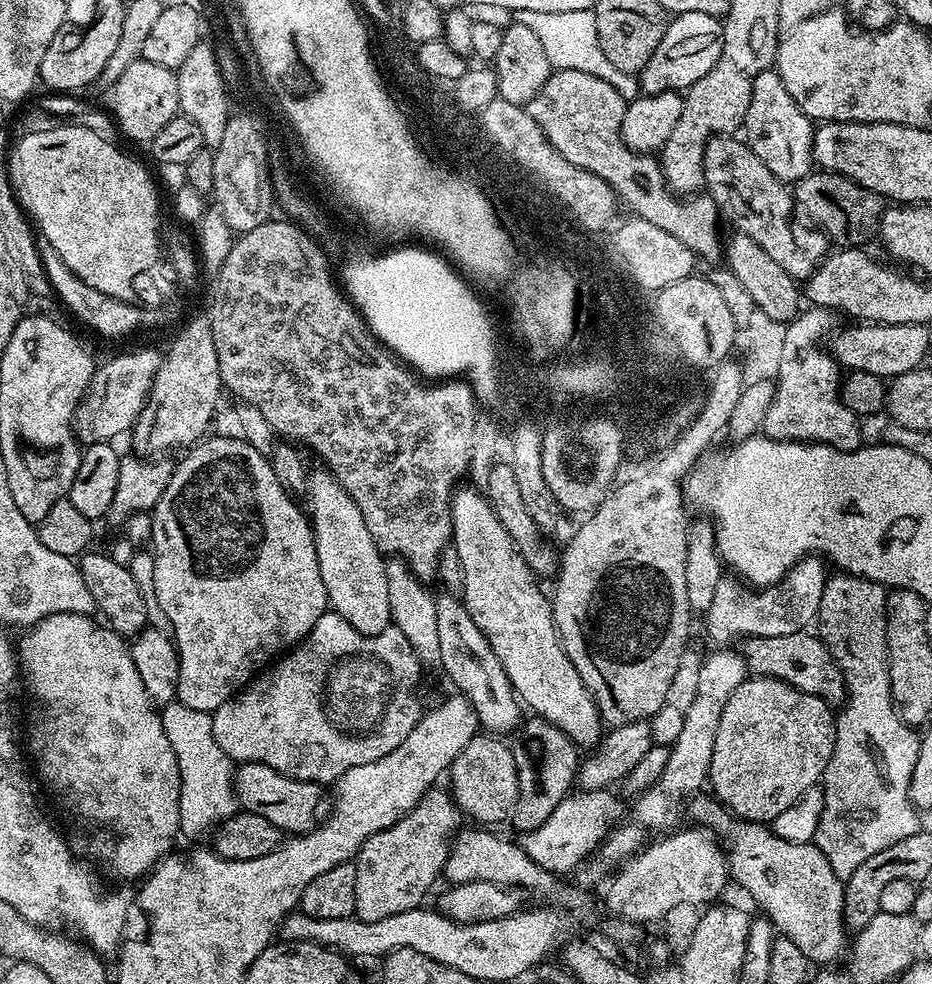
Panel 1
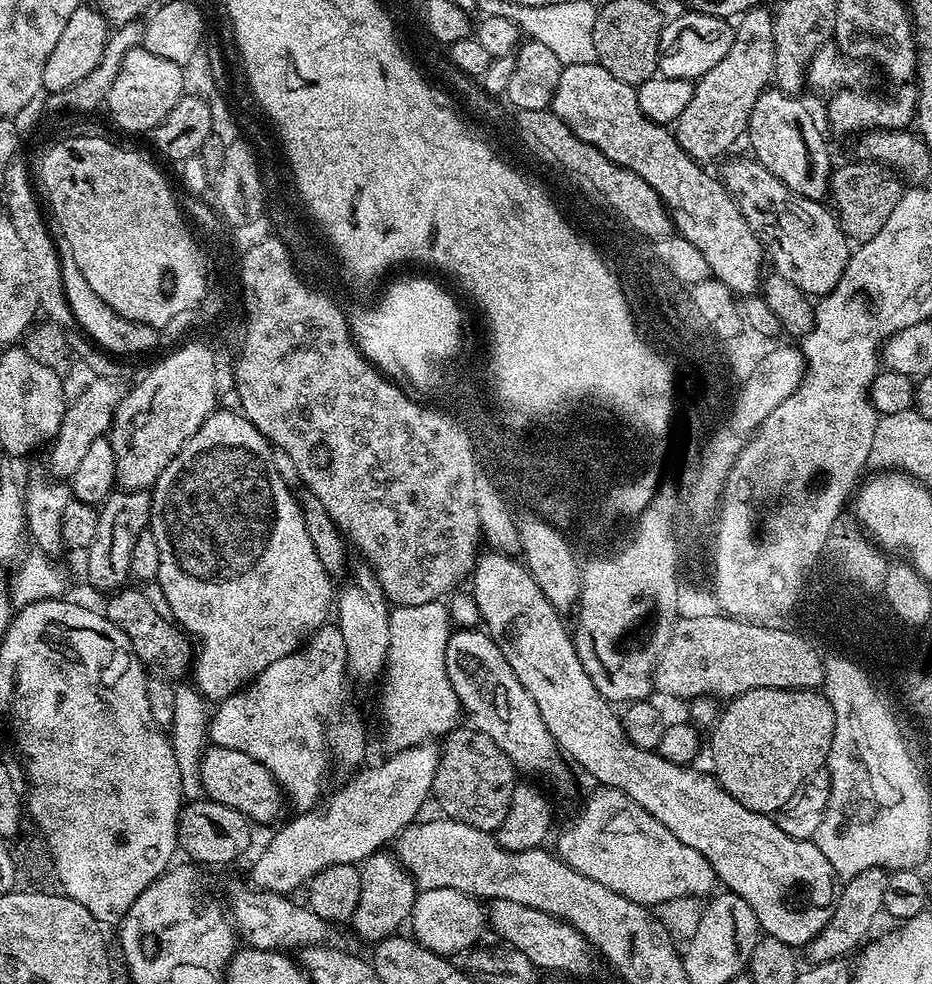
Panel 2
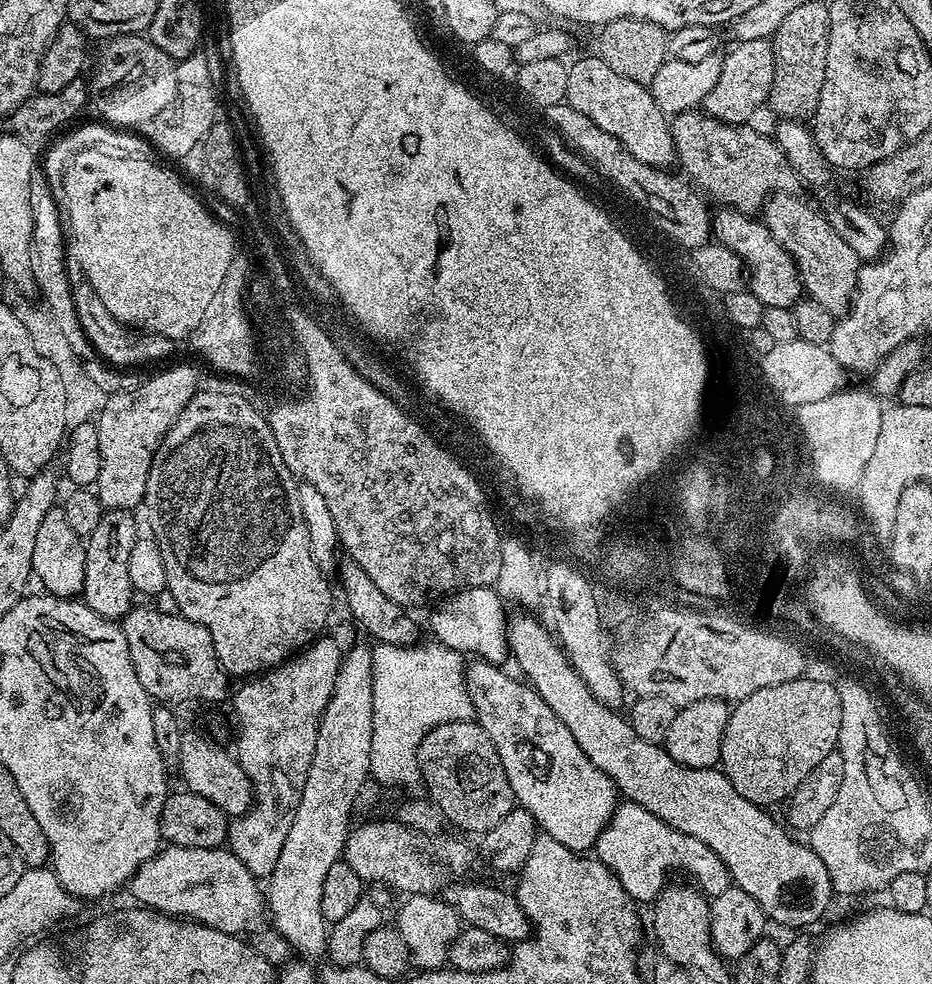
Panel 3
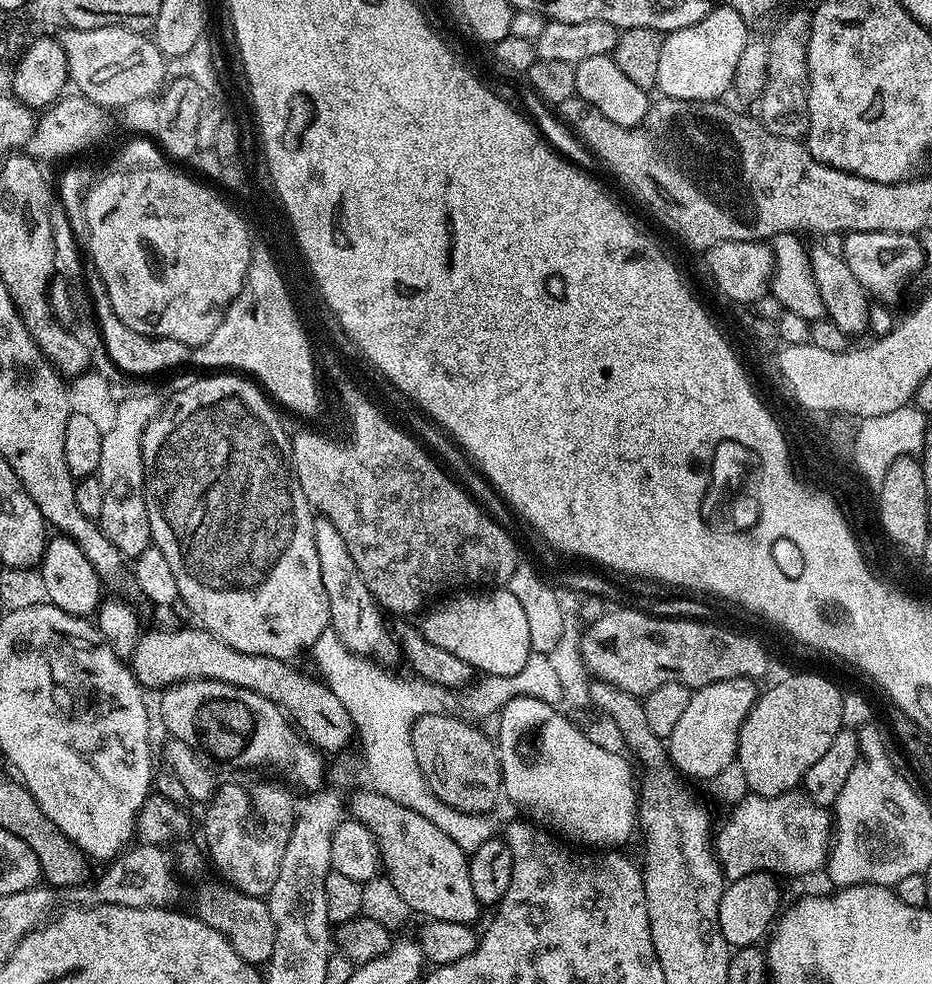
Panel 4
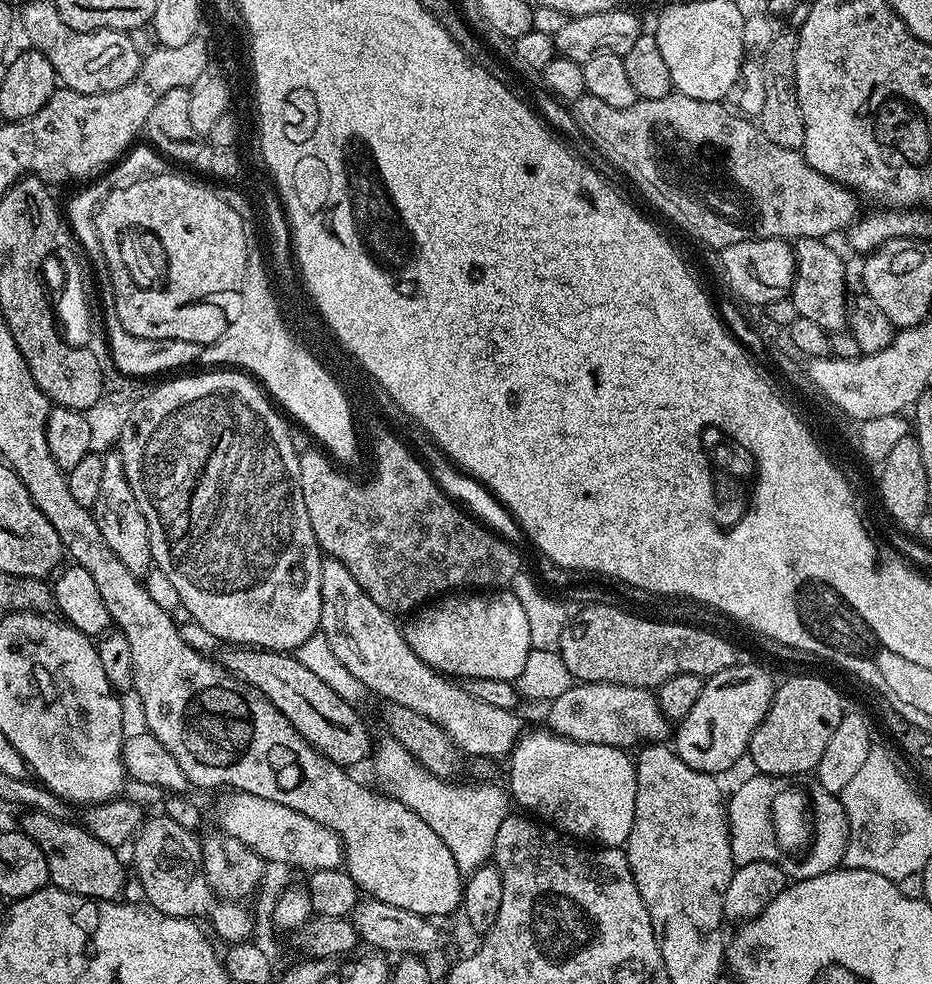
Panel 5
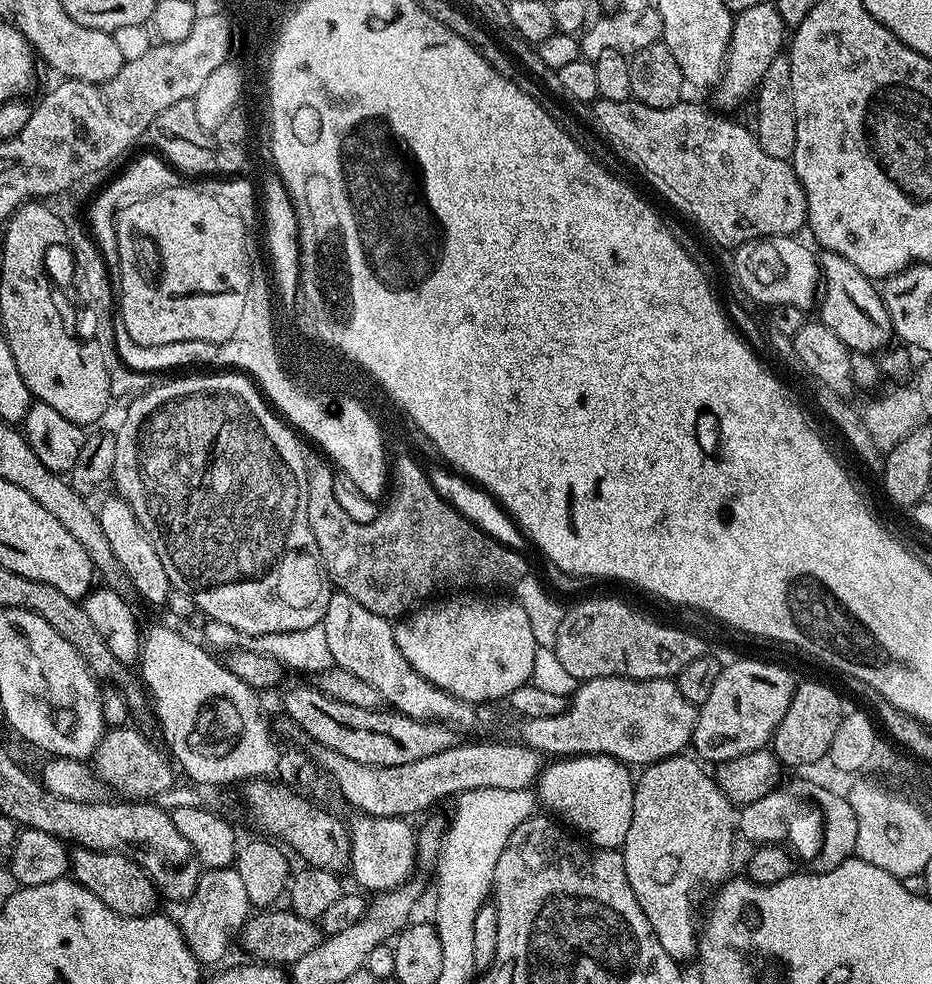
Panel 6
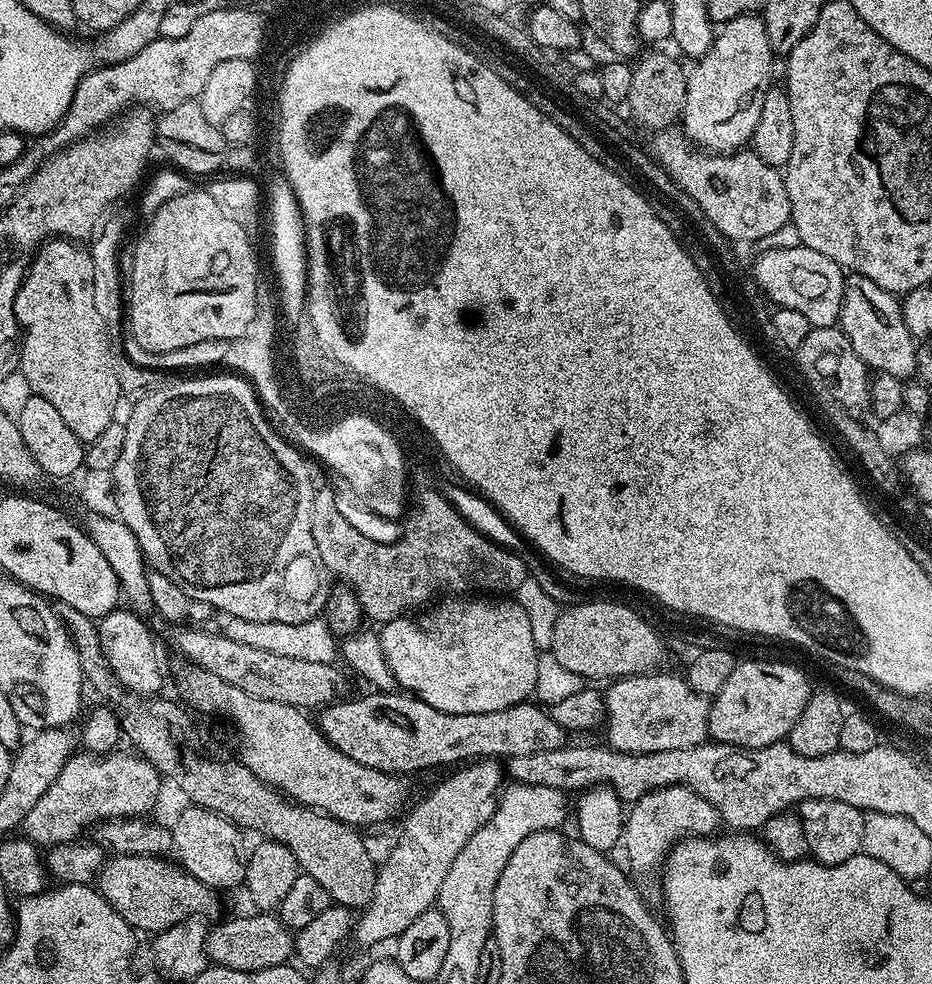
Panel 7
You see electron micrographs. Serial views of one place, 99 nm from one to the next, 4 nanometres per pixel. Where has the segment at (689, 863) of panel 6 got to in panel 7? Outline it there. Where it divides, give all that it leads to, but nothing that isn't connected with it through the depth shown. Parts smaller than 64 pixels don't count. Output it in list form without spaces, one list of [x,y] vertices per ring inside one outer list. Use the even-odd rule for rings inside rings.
[[[685,784],[656,788],[627,809],[622,837],[622,847],[628,851],[627,867],[633,873],[652,872],[655,868],[657,871],[679,840],[690,836],[712,836],[721,824],[718,810]]]

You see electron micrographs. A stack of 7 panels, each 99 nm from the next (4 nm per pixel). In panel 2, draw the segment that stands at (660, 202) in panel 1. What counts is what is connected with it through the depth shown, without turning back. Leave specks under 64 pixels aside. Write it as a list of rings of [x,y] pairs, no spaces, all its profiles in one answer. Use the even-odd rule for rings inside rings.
[[[565,64],[562,78],[558,78],[558,90],[554,90],[550,110],[555,116],[562,118],[562,122],[570,126],[570,130],[578,138],[582,138],[582,142],[594,146],[602,154],[606,154],[610,162],[642,178],[642,182],[646,182],[660,195],[661,201],[667,205],[666,211],[672,218],[675,231],[683,240],[690,242],[690,246],[694,246],[702,254],[702,258],[706,258],[711,279],[722,282],[740,298],[755,296],[761,291],[766,253],[754,230],[750,230],[746,218],[742,218],[742,210],[717,177],[715,180],[710,173],[703,172],[700,169],[703,167],[688,157],[675,135],[665,125],[655,124],[653,120],[646,118],[646,114],[642,114],[633,85],[622,82],[622,78],[614,78],[614,74],[610,74],[610,70],[606,70],[601,64]]]

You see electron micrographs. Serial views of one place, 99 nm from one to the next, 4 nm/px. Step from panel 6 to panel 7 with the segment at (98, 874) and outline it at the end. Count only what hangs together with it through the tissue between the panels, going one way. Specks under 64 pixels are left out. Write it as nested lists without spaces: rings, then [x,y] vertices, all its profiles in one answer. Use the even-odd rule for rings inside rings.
[[[113,855],[100,870],[98,891],[104,900],[116,913],[125,920],[137,933],[155,934],[165,932],[170,926],[182,922],[191,916],[209,918],[220,912],[220,900],[217,889],[198,882],[190,873],[184,871],[179,863],[158,856],[122,856]]]

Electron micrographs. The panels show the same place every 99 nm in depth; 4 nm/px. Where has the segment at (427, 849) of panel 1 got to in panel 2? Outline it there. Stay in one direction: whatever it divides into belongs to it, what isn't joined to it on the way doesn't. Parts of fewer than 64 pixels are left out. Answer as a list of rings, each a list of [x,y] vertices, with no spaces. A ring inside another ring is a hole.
[[[381,850],[369,856],[359,865],[362,878],[362,895],[358,897],[358,910],[354,910],[350,921],[350,928],[356,931],[360,940],[377,942],[388,936],[395,936],[400,928],[409,923],[412,907],[416,901],[418,891],[412,876],[401,866],[395,855]]]

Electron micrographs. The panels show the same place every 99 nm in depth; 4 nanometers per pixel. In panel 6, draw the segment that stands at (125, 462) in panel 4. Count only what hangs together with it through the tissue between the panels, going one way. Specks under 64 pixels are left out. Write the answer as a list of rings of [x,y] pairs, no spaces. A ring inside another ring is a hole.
[[[111,494],[97,509],[99,524],[102,526],[103,534],[114,552],[114,557],[126,570],[127,577],[134,584],[134,590],[140,600],[144,599],[148,604],[167,605],[168,595],[172,593],[172,583],[166,574],[166,566],[162,566],[162,558],[158,558],[158,550],[154,550],[154,542],[138,522],[133,508],[126,503],[124,498],[118,494]]]

